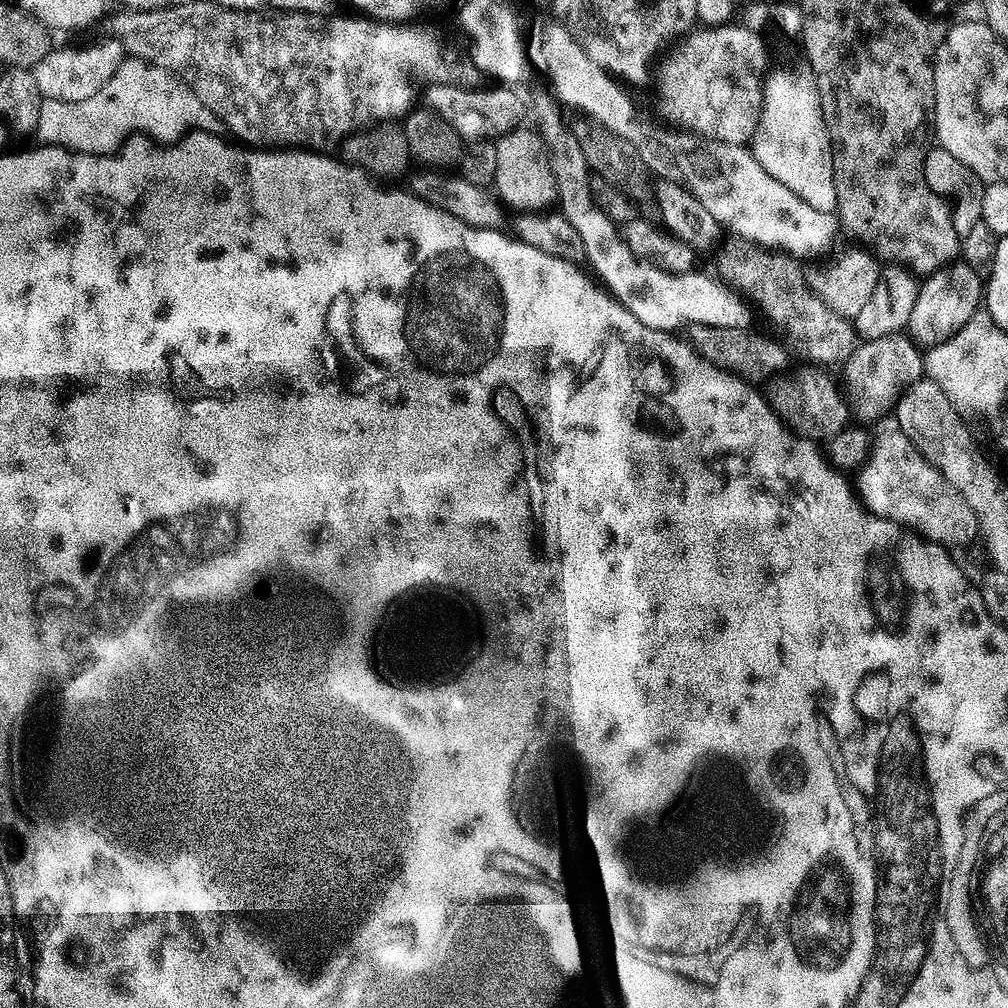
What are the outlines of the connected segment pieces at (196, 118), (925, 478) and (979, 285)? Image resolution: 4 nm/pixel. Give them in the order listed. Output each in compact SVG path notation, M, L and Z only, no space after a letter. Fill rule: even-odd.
M125 58L122 66L114 70L114 78L110 78L110 82L106 82L98 94L82 98L82 102L41 99L34 136L44 146L68 148L71 152L85 152L91 156L107 156L115 152L129 136L137 134L151 136L157 142L175 142L193 130L219 133L221 128L220 119L206 110L206 106L202 106L198 94L194 94L194 90L190 90L180 77L173 76L165 68L147 64L144 60Z
M876 436L870 459L859 469L858 495L864 507L876 516L907 526L925 539L942 544L949 550L966 547L975 536L981 535L974 510L968 508L966 498L962 498L962 494L948 485L946 478L942 478L942 474L915 445L896 436ZM959 512L964 515L964 524L955 520Z
M953 262L936 272L930 272L920 280L918 302L910 314L906 332L913 340L924 346L946 342L958 334L974 314L982 308L986 291L981 273L963 262Z

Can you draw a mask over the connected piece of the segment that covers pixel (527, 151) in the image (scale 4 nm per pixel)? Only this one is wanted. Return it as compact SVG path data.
M528 126L518 127L499 137L496 149L497 173L494 188L506 206L512 206L515 211L541 211L557 201L551 157L537 131Z

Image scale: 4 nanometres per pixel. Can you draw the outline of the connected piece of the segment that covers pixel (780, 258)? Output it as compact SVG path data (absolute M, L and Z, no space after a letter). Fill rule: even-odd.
M732 236L731 238L728 238L728 241L726 241L724 245L722 244L723 243L719 245L719 248L721 247L720 253L718 253L716 256L717 270L715 269L715 271L718 273L719 279L723 280L724 283L732 289L732 291L739 292L740 295L748 301L749 305L755 306L757 309L759 309L758 307L760 307L761 310L764 311L765 314L768 315L769 318L772 319L778 327L782 328L786 332L789 332L789 334L792 335L793 338L796 339L802 347L804 347L805 354L808 355L810 359L818 363L815 365L828 366L824 364L836 363L843 365L847 360L849 360L850 357L852 357L858 343L855 323L853 323L853 321L849 319L849 317L838 314L834 310L830 310L830 306L826 306L826 302L822 302L822 298L818 298L818 294L814 294L814 290L812 290L808 285L808 274L805 265L801 263L801 261L797 260L794 256L788 255L787 252L777 252L775 248L764 248L760 244L755 244L754 242L750 242L749 240L744 240L740 236Z

